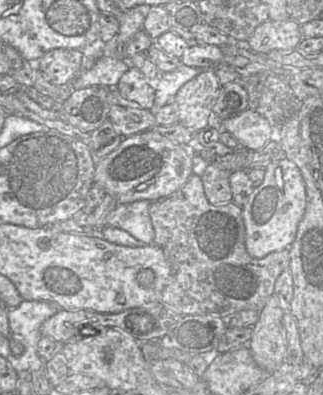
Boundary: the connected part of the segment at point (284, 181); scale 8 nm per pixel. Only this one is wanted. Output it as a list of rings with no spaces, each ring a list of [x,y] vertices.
[[[284,158],[265,168],[263,182],[255,187],[247,202],[241,207],[245,225],[245,246],[253,258],[288,249],[296,237],[306,204],[306,187],[297,165]]]

